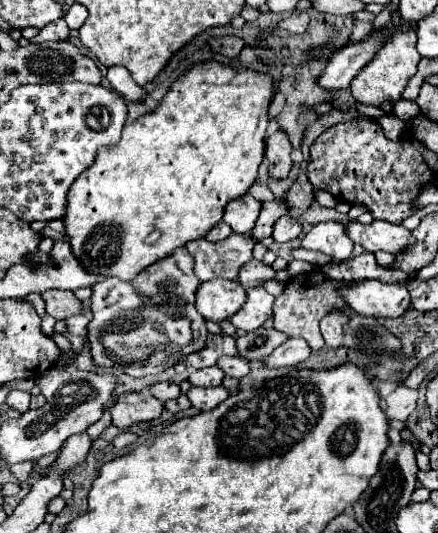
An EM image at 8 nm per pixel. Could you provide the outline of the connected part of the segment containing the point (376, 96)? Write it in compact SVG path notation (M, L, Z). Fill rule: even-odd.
M396 30L392 36L388 36L386 44L382 44L382 48L374 54L374 60L370 60L370 64L366 64L358 76L354 76L350 90L352 96L362 102L362 104L370 104L370 106L380 106L382 102L390 100L390 102L398 102L402 98L402 90L406 88L408 80L416 74L416 66L420 62L420 54L416 50L416 30Z

